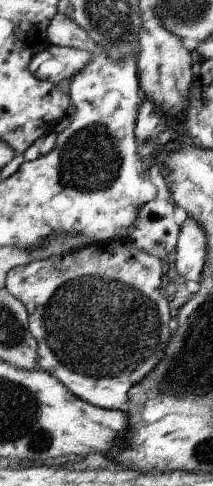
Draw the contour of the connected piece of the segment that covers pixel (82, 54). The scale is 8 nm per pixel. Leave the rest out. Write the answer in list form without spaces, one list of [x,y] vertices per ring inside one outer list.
[[[50,44],[34,55],[28,68],[42,81],[48,80],[56,85],[82,70],[90,56],[90,53],[80,49]]]

